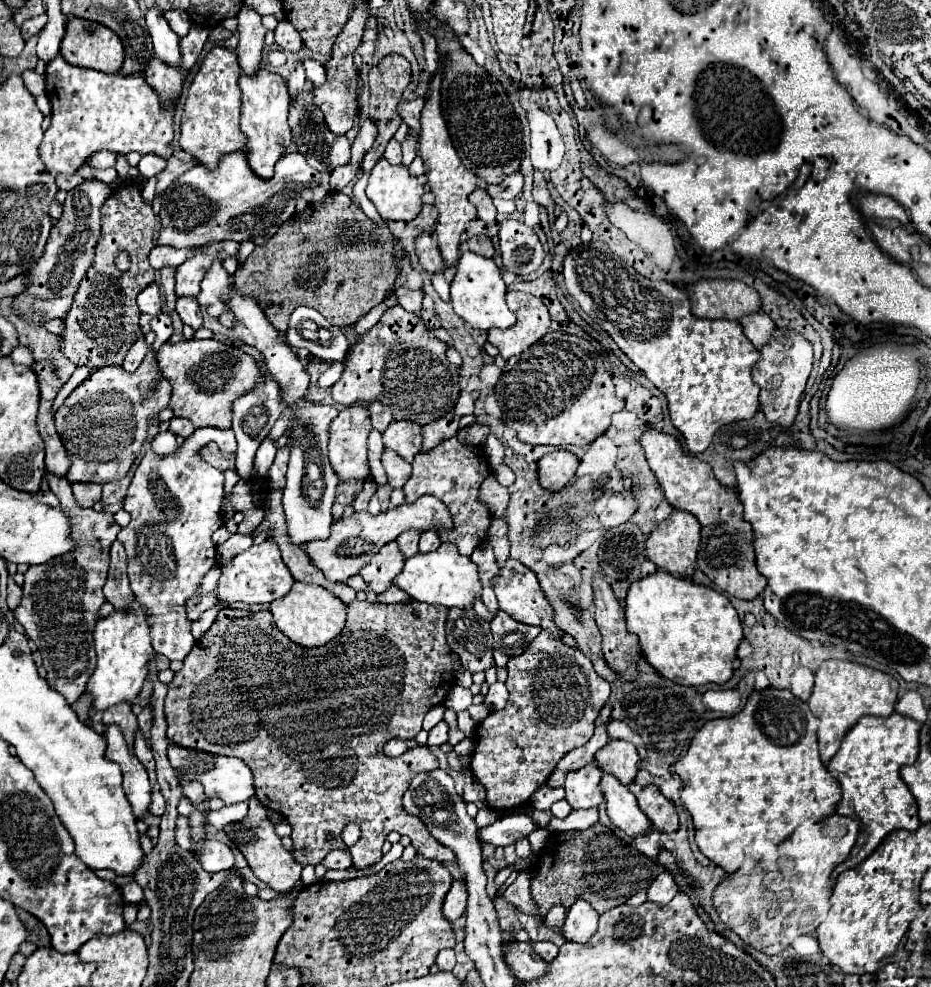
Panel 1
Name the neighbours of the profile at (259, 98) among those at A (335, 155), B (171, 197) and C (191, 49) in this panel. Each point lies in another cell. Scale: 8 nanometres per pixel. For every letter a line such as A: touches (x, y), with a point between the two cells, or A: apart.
A: touches (288, 124)
B: touches (273, 167)
C: apart

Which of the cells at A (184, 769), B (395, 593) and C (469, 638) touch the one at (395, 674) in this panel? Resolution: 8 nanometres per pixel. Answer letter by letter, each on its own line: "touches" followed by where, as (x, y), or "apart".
A: touches (221, 754)
B: touches (395, 602)
C: touches (445, 632)

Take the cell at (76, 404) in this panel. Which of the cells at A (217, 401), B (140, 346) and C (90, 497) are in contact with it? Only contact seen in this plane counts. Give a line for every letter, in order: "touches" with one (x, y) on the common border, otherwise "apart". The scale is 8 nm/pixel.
A: touches (164, 377)
B: touches (138, 366)
C: touches (87, 482)

